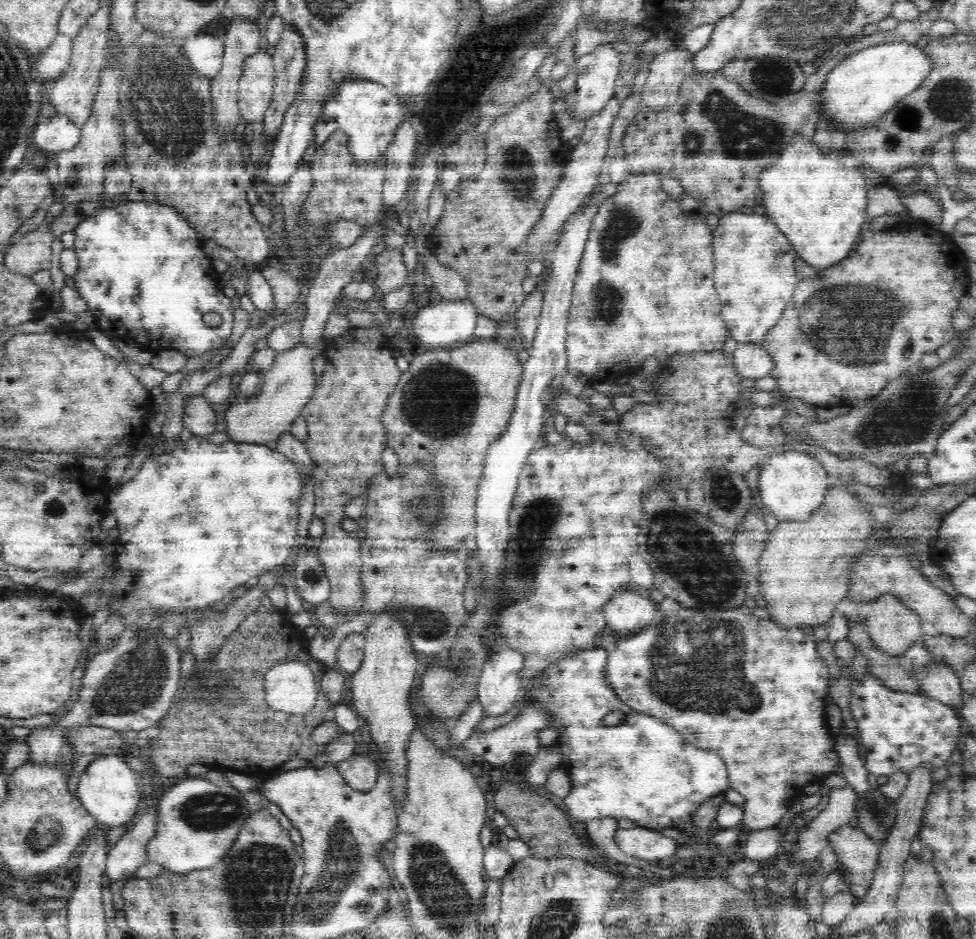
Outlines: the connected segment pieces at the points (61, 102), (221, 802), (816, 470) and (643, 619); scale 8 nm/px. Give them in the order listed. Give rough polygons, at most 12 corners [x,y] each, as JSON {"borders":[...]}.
{"borders":[[[98,9],[73,38],[68,68],[43,93],[81,130],[107,62],[110,19]],[[188,777],[158,793],[147,863],[220,864],[251,815],[242,792]],[[774,451],[757,482],[780,522],[808,520],[827,474],[808,453]],[[648,595],[614,596],[603,614],[609,630],[632,634],[658,613]]]}

